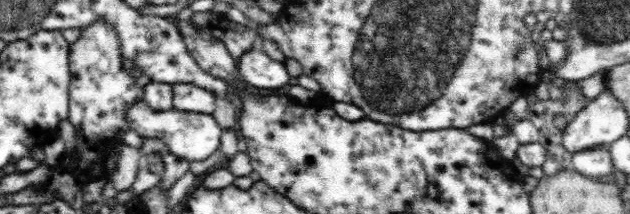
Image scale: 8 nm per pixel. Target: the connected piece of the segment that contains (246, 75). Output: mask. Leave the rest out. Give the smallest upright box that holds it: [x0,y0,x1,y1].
[238,48,291,89]

